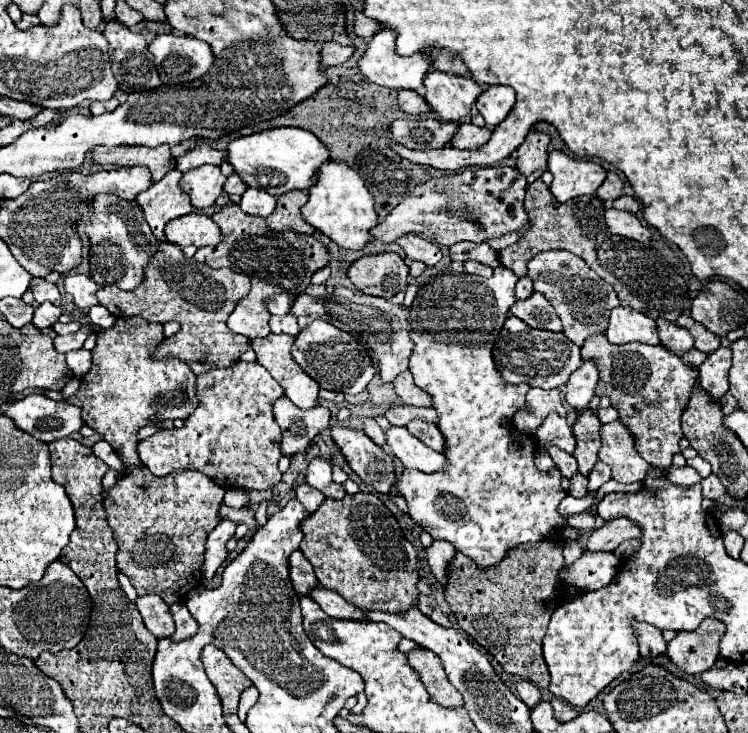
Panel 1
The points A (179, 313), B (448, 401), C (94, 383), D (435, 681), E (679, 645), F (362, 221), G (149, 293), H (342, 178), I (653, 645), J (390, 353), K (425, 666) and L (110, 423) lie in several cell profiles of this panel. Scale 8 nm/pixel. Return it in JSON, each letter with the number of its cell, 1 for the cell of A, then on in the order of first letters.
{"A":1,"B":2,"C":3,"D":4,"E":5,"F":6,"G":1,"H":6,"I":7,"J":8,"K":4,"L":3}

